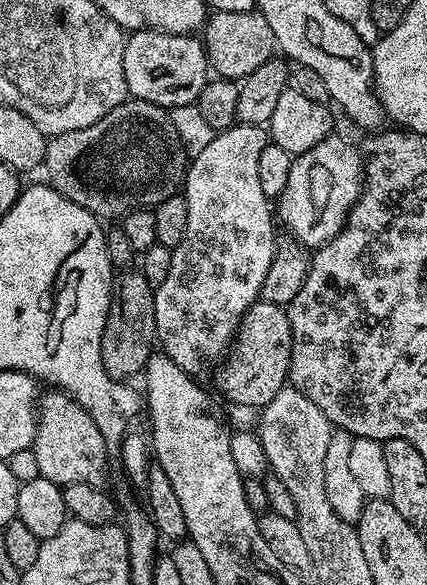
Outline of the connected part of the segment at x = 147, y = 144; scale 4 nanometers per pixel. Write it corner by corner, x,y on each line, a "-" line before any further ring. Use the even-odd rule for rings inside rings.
129,97
111,109
111,113
95,121
95,125
52,136
45,144
44,167
48,186
55,188
60,195
102,220
117,221
138,209
158,207
167,197
178,194
185,181
187,152
166,108

